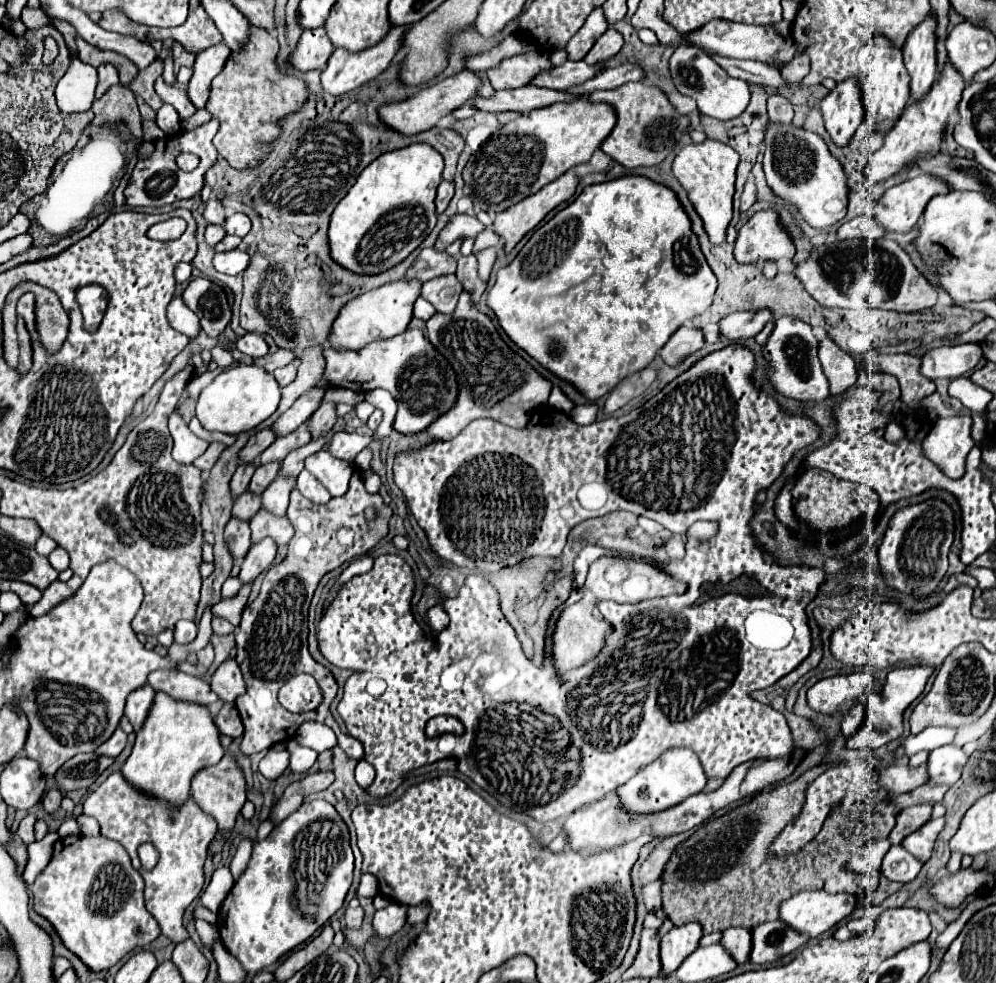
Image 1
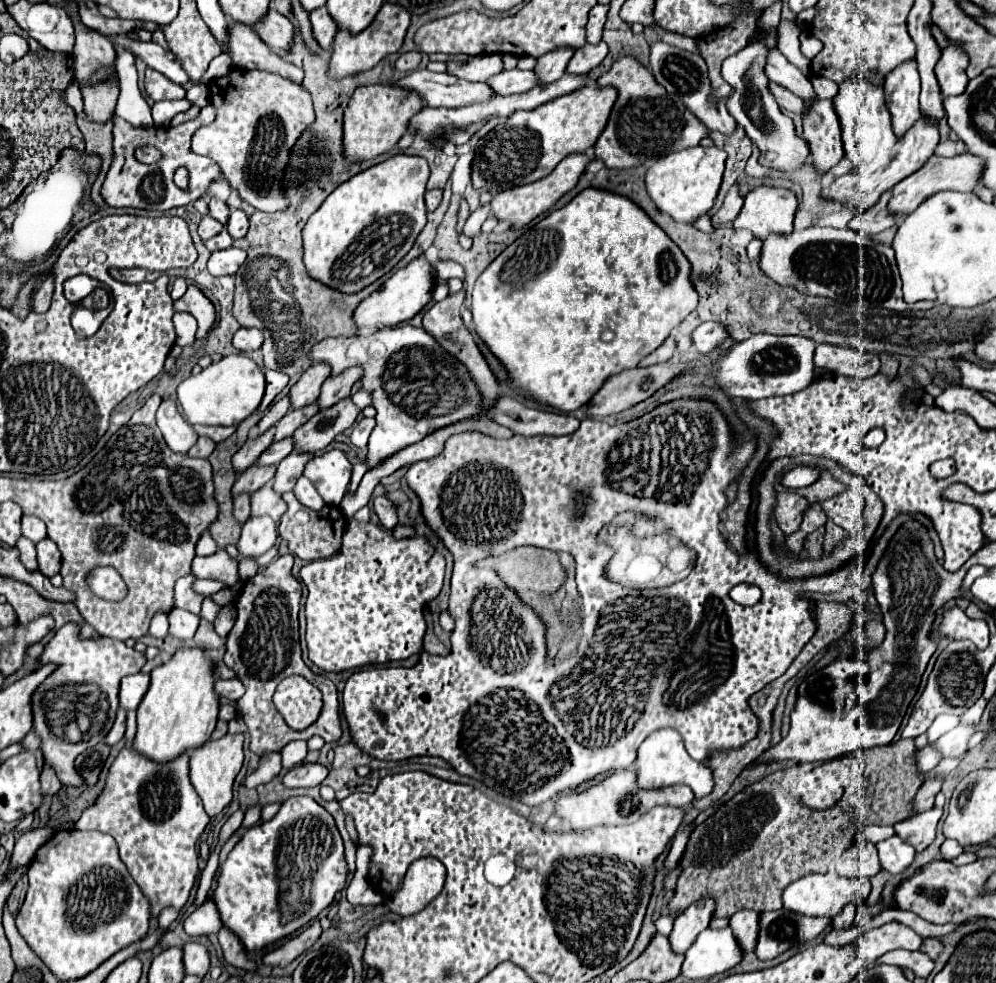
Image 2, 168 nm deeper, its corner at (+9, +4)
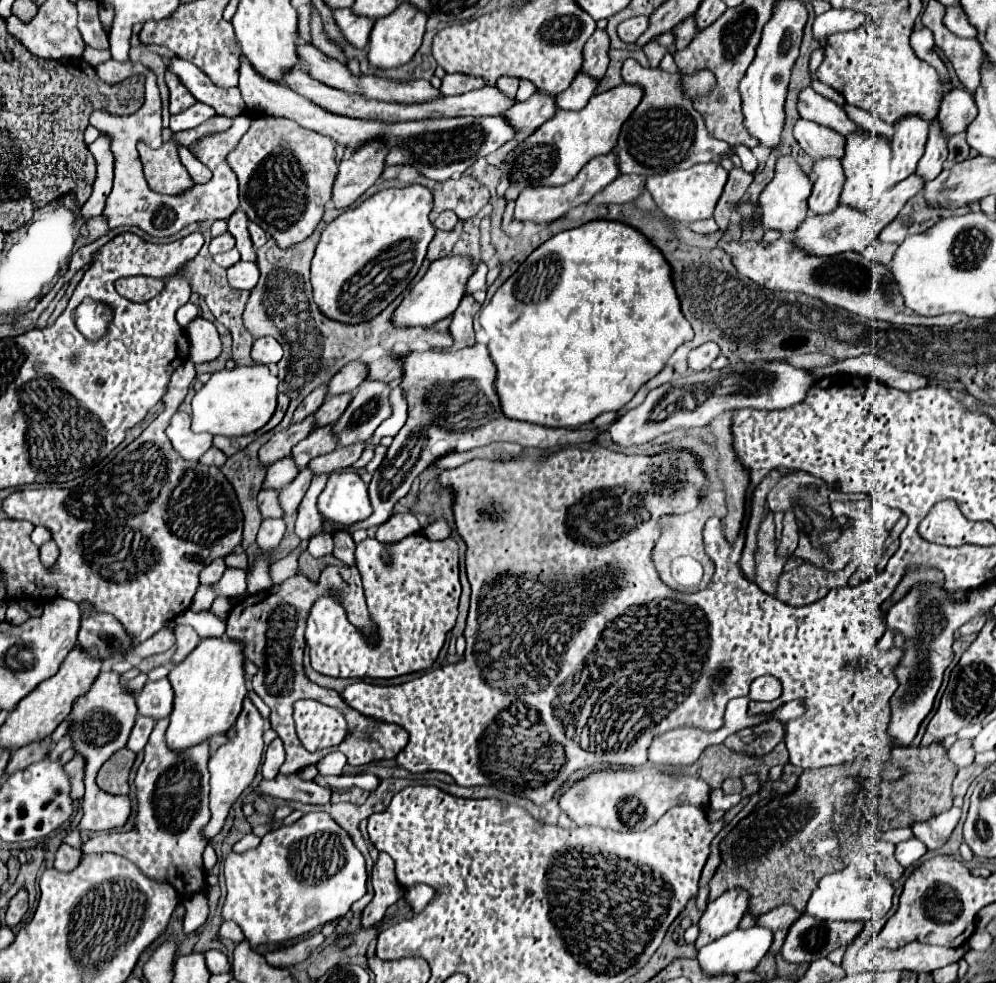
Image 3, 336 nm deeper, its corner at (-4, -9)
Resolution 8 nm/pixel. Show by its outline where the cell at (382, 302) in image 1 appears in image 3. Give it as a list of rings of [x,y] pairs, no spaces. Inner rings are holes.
[[[451,254],[451,256],[445,256],[443,260],[431,262],[425,276],[405,294],[403,302],[397,306],[391,320],[395,322],[395,326],[403,326],[403,328],[411,328],[411,326],[431,328],[431,326],[435,326],[439,320],[451,316],[457,310],[457,306],[465,294],[465,282],[473,272],[475,270],[473,270],[471,260],[467,256],[453,256]]]

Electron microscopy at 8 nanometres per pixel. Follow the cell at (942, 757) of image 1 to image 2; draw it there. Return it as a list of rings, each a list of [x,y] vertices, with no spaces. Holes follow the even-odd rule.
[[[958,725],[942,735],[936,745],[944,753],[944,757],[958,757],[968,749],[970,737],[978,731],[978,725]]]

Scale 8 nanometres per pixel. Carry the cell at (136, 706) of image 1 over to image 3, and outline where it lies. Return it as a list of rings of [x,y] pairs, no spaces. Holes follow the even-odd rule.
[[[167,678],[157,682],[147,682],[137,694],[137,708],[141,716],[151,716],[155,720],[167,718],[173,706],[173,688]]]

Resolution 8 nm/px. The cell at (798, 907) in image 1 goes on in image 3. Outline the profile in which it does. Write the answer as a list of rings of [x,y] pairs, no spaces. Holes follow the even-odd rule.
[[[841,870],[835,874],[827,874],[819,880],[819,886],[811,894],[805,912],[819,920],[843,920],[843,922],[863,920],[865,922],[865,920],[883,918],[891,908],[891,898],[893,898],[893,884],[887,878],[883,876],[861,878],[851,870]]]

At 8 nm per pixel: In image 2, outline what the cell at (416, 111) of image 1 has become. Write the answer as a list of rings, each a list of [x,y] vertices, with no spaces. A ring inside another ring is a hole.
[[[364,85],[354,91],[348,107],[344,109],[344,133],[342,133],[342,153],[346,161],[360,163],[374,159],[398,143],[406,133],[406,125],[414,113],[422,109],[422,99],[414,93],[406,93],[394,85]]]

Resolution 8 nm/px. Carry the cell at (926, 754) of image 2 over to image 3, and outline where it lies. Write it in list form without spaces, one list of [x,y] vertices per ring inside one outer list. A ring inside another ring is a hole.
[[[957,740],[957,742],[949,748],[947,754],[949,754],[949,758],[951,758],[951,762],[955,764],[957,770],[969,766],[969,764],[973,762],[973,758],[975,758],[975,752],[973,752],[973,748],[971,748],[971,740]]]

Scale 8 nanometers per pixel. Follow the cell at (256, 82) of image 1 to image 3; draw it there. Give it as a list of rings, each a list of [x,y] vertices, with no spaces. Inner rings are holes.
[[[267,114],[251,116],[251,126],[235,150],[227,154],[227,164],[239,180],[241,210],[249,216],[251,222],[265,228],[281,248],[289,248],[301,242],[315,230],[323,216],[325,204],[331,200],[331,186],[337,174],[335,142],[331,142],[331,138],[323,138],[321,134],[303,128],[289,118],[275,118]]]

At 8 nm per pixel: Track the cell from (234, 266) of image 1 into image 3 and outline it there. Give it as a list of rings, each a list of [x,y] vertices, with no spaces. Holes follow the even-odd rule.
[[[237,262],[227,268],[227,282],[237,290],[251,290],[259,280],[259,268],[255,262]]]

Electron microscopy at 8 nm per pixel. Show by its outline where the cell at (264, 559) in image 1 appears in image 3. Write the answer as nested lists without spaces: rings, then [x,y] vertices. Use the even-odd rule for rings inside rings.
[[[281,518],[277,520],[263,520],[259,534],[257,534],[257,546],[261,554],[271,554],[279,548],[285,534],[285,522]]]

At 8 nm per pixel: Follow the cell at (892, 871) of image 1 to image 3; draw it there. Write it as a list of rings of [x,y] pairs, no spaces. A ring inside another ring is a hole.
[[[911,838],[911,840],[901,842],[901,844],[895,846],[895,860],[897,860],[903,868],[909,868],[909,866],[915,864],[925,852],[927,852],[925,844],[919,842],[917,838]]]

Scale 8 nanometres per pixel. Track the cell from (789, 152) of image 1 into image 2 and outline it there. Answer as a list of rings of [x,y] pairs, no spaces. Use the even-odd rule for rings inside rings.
[[[758,31],[754,35],[754,39],[742,51],[734,53],[732,57],[728,57],[722,63],[722,77],[732,87],[732,95],[726,101],[728,113],[746,131],[746,135],[752,139],[752,143],[758,145],[760,163],[790,173],[790,171],[800,169],[810,153],[806,149],[806,141],[802,141],[796,135],[792,119],[786,117],[778,109],[778,103],[768,89],[770,79],[764,75],[764,67],[766,67],[766,59],[768,59],[770,49],[774,49],[776,45],[778,45],[778,31],[770,31],[770,33]],[[760,55],[766,55],[766,57],[760,57]]]

